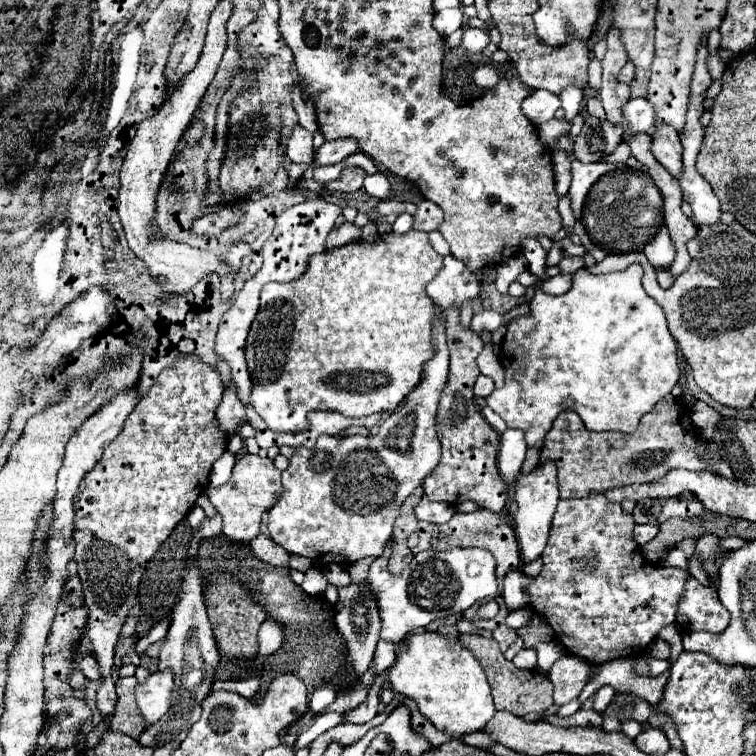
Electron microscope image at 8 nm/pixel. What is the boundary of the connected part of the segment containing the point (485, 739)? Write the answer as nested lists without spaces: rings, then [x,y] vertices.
[[[475,732],[475,734],[467,734],[467,738],[459,738],[461,742],[469,744],[469,746],[477,746],[477,748],[487,748],[491,744],[495,744],[489,734],[483,734],[483,732]]]

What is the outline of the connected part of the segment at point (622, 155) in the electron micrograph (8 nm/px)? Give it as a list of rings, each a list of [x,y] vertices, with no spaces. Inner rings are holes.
[[[621,142],[621,144],[613,150],[613,154],[607,156],[605,162],[611,162],[611,164],[625,164],[625,160],[629,158],[629,154],[631,154],[631,152],[629,152],[629,146]]]

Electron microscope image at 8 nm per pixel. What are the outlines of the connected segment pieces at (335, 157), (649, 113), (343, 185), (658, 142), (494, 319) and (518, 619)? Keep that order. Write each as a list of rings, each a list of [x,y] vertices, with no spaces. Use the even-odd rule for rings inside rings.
[[[351,138],[325,142],[315,154],[315,168],[337,164],[337,162],[345,160],[349,154],[355,154],[355,152],[359,152],[359,146]]]
[[[647,98],[629,100],[623,106],[623,116],[631,128],[631,134],[648,132],[655,124],[655,110]]]
[[[347,168],[341,172],[341,178],[337,180],[329,180],[325,186],[329,190],[337,190],[337,192],[357,192],[359,188],[363,188],[363,178],[365,178],[365,170],[363,168]]]
[[[655,124],[655,130],[651,134],[651,154],[675,176],[679,178],[683,162],[681,162],[681,142],[679,134],[673,126],[667,124]]]
[[[488,309],[473,316],[470,328],[475,332],[480,332],[484,329],[494,332],[499,329],[502,323],[503,316],[494,310]]]
[[[522,609],[515,612],[510,613],[504,621],[504,624],[517,630],[523,626],[526,626],[531,620],[531,616],[533,615],[533,611],[529,609]]]

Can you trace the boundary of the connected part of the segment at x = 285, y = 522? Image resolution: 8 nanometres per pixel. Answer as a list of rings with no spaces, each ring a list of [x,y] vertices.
[[[445,256],[443,268],[427,286],[427,294],[433,302],[441,308],[443,320],[435,324],[433,338],[435,338],[435,358],[425,364],[421,384],[407,396],[405,404],[397,408],[373,436],[319,436],[313,448],[297,448],[289,466],[281,472],[283,482],[283,496],[281,500],[269,510],[269,536],[275,544],[285,548],[289,554],[305,556],[313,562],[313,568],[323,570],[329,564],[343,564],[355,562],[361,558],[377,558],[383,554],[385,544],[391,540],[393,524],[399,516],[401,504],[405,498],[433,472],[439,462],[439,438],[435,432],[435,412],[439,402],[439,392],[447,382],[449,372],[449,350],[445,338],[445,314],[447,310],[457,304],[461,306],[465,300],[473,300],[479,294],[479,280],[477,276],[463,266],[455,256]]]

